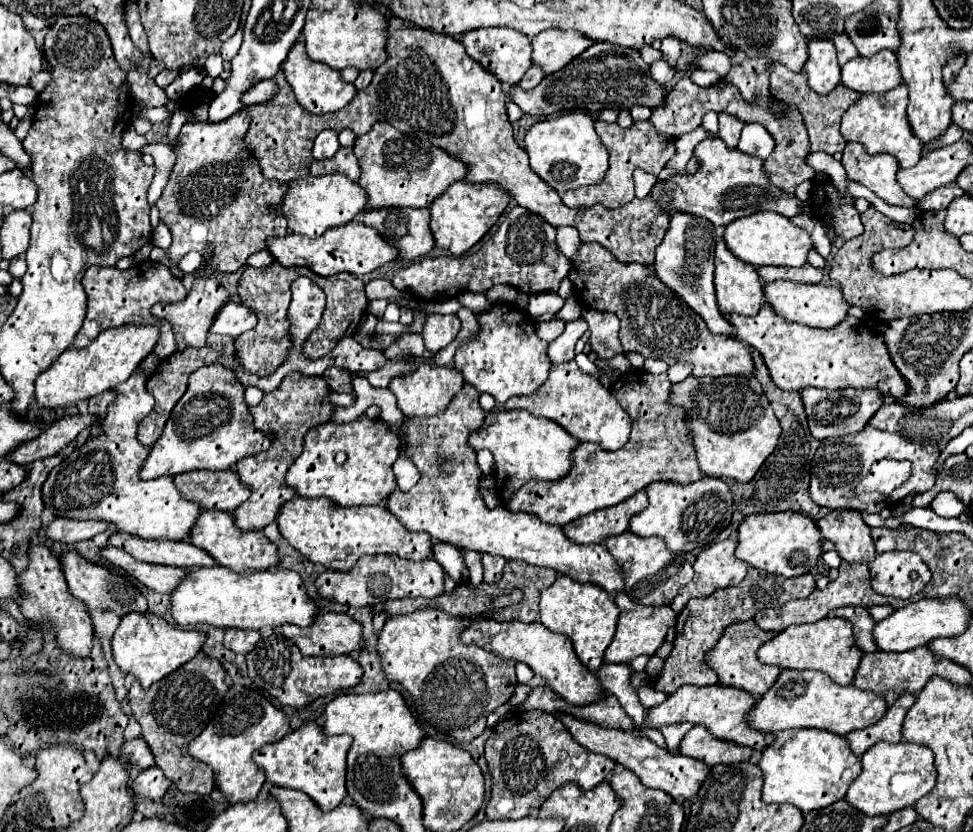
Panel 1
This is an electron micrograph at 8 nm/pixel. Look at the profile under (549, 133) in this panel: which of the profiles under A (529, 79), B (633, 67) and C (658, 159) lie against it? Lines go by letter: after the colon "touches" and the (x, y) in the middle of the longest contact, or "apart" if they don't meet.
A: apart
B: touches (565, 112)
C: touches (607, 162)

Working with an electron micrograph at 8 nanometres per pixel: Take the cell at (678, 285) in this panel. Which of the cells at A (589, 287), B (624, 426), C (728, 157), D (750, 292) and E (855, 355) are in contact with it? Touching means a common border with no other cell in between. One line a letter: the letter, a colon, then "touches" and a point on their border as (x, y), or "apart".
A: touches (687, 305)
B: apart
C: touches (697, 216)
D: touches (713, 280)
E: touches (728, 322)

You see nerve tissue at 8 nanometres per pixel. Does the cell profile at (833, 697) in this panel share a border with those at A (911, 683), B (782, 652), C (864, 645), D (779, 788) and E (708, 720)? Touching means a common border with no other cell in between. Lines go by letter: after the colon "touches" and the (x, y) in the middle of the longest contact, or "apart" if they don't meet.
A: touches (873, 692)
B: touches (818, 671)
C: apart
D: touches (813, 728)
E: touches (752, 728)

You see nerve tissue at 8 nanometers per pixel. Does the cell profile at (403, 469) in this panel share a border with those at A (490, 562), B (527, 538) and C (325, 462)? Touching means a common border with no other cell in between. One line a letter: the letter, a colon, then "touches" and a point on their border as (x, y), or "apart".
A: apart
B: touches (415, 470)
C: touches (393, 471)

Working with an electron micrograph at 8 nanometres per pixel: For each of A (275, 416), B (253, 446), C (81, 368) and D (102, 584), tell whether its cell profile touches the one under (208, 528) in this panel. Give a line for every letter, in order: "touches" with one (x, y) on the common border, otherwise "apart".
A: touches (241, 529)
B: apart
C: apart
D: apart

